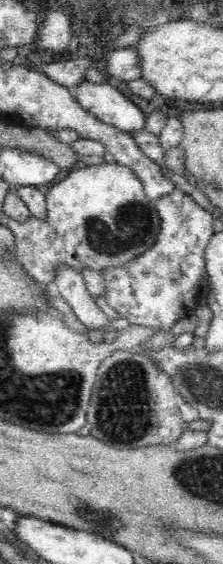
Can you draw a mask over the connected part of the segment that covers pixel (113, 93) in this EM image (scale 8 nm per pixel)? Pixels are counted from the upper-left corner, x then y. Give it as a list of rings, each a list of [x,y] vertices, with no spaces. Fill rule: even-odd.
[[[84,81],[80,87],[72,91],[80,100],[82,107],[97,115],[104,123],[129,133],[145,129],[146,113],[120,89],[114,88],[109,83]]]

